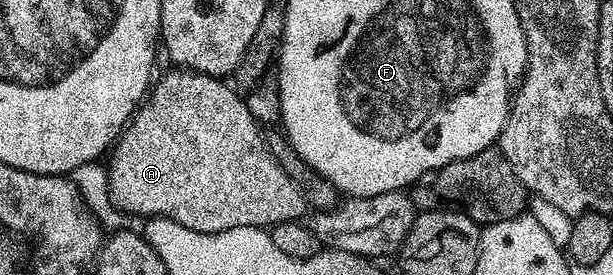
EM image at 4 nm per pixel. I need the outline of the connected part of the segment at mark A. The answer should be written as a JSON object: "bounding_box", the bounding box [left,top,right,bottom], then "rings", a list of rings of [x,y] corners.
{"bounding_box":[106,71,307,230],"rings":[[[174,71],[178,72],[153,81],[149,98],[139,104],[109,153],[106,192],[110,203],[119,213],[143,218],[163,216],[188,226],[188,230],[199,230],[201,220],[222,220],[218,222],[224,230],[236,226],[266,230],[289,220],[301,221],[302,212],[307,211],[304,198],[266,149],[260,127],[242,101],[245,99],[225,79],[203,72]]]}

